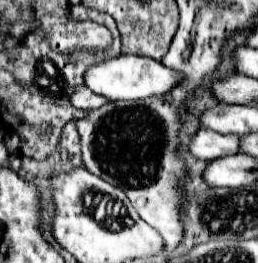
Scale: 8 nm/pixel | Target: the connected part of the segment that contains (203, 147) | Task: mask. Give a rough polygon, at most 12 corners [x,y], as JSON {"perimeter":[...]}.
{"perimeter":[[201,128],[189,144],[199,160],[237,154],[239,138]]}

